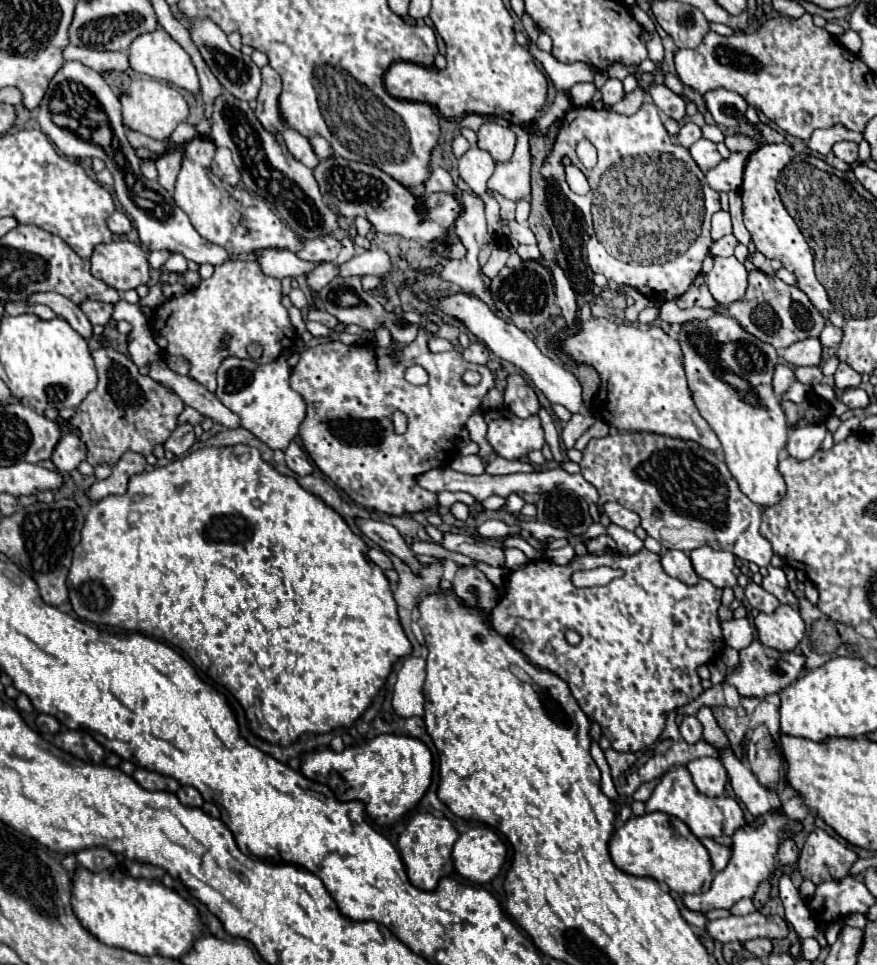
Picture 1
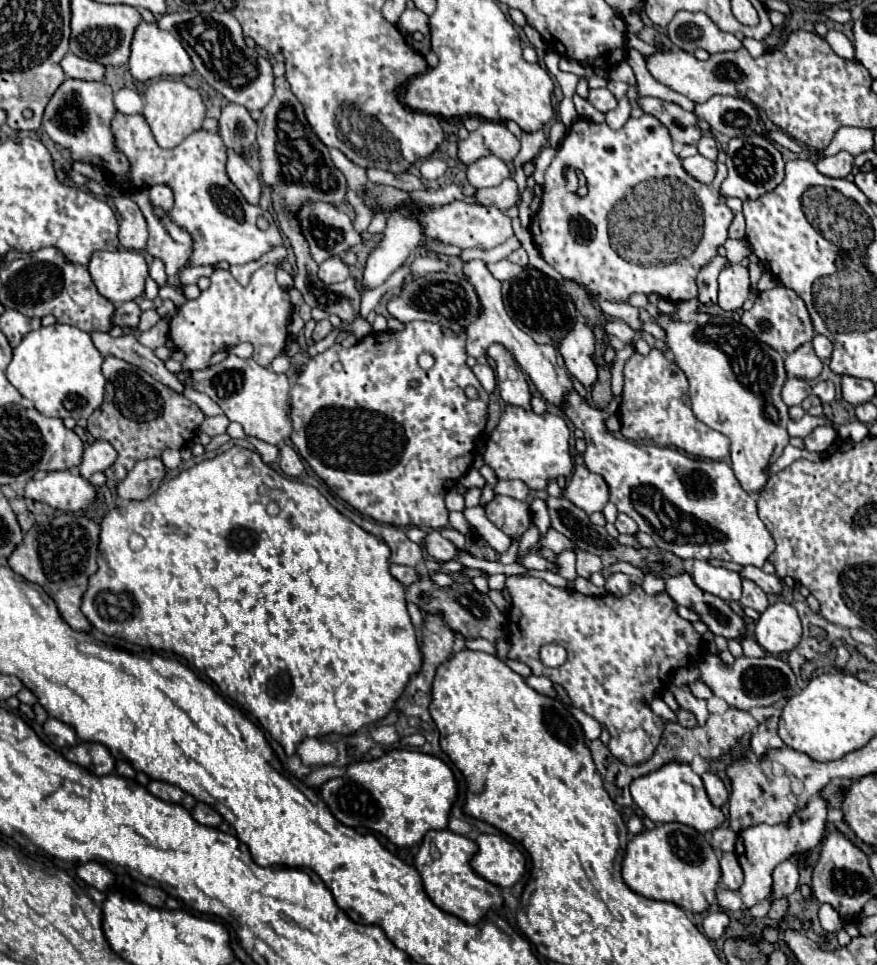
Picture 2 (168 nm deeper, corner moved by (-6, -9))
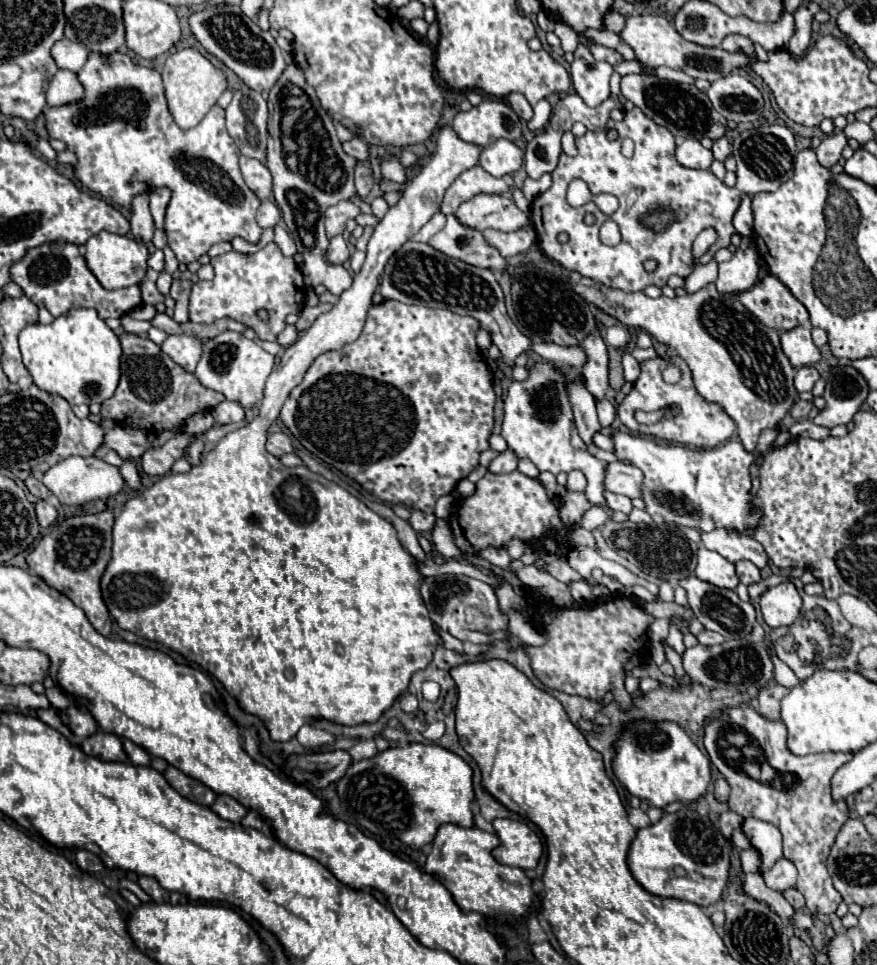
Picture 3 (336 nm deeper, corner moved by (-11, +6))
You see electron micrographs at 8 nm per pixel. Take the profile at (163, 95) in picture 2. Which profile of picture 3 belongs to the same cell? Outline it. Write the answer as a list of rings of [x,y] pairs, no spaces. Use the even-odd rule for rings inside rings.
[[[186,48],[186,50],[178,50],[170,54],[162,68],[162,80],[164,80],[168,110],[172,112],[174,122],[182,130],[194,128],[206,116],[206,112],[216,104],[220,94],[226,90],[224,74],[210,60],[198,54],[194,48]]]

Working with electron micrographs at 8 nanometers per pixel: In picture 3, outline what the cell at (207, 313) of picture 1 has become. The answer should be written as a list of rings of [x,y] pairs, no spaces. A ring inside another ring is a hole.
[[[270,242],[260,252],[246,256],[238,252],[228,252],[212,258],[214,266],[212,280],[198,280],[190,294],[190,320],[198,324],[212,324],[220,318],[232,318],[246,324],[256,332],[260,340],[276,340],[286,328],[286,316],[304,308],[304,278],[298,270],[294,258],[282,256],[280,248]],[[260,310],[268,312],[268,320],[260,318]]]

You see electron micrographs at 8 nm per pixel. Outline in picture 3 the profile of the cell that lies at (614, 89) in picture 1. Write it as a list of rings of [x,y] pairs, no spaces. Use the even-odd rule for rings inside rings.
[[[580,44],[574,52],[574,62],[570,70],[572,86],[588,106],[598,106],[606,98],[610,98],[612,72],[614,70],[608,62],[598,62],[592,58],[588,46]]]

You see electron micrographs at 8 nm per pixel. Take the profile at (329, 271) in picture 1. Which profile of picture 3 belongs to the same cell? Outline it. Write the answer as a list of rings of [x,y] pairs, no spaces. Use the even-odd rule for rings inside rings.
[[[342,236],[332,238],[330,246],[328,246],[328,260],[332,264],[344,264],[348,258],[350,258],[350,250],[348,250],[344,238]]]

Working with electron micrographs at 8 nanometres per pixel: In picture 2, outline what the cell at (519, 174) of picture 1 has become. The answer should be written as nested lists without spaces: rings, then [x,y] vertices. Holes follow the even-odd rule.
[[[505,179],[499,187],[477,189],[475,197],[477,197],[477,203],[493,205],[493,207],[503,211],[503,209],[515,205],[515,201],[517,201],[517,183],[513,179]]]

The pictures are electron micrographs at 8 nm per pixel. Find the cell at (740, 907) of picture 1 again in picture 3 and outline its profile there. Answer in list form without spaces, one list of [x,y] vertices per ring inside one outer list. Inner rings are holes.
[[[780,858],[768,872],[762,874],[764,876],[764,882],[770,890],[776,890],[776,892],[784,892],[788,888],[792,888],[796,884],[796,866],[786,860],[786,858]]]

